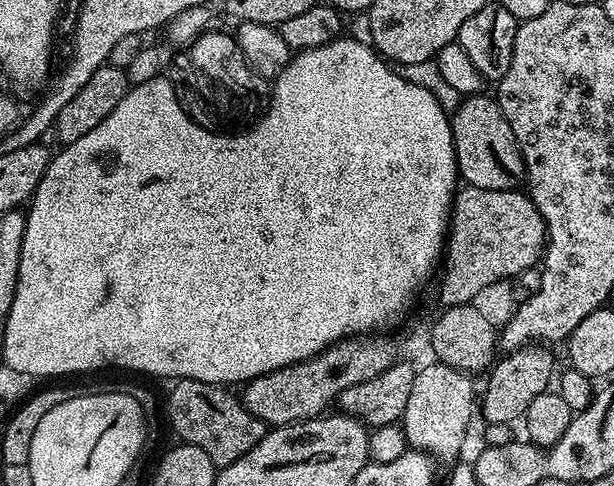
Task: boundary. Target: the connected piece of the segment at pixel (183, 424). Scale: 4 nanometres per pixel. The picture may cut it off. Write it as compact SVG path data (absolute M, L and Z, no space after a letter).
M188 379L178 380L174 385L177 386L169 393L169 421L184 444L207 451L214 465L224 467L235 463L235 459L247 455L255 443L265 438L267 426L247 411L232 388Z

